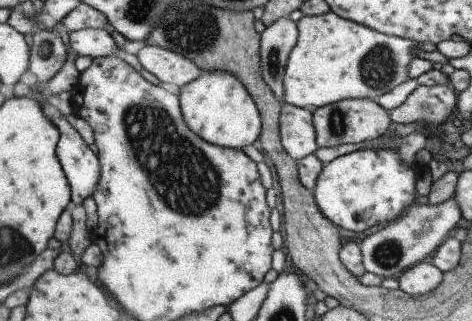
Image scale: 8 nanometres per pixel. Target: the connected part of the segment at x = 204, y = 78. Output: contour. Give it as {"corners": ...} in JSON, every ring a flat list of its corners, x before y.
{"corners":[[225,70,203,71,202,76,181,88,184,116,192,130,208,142,242,149,258,142,263,133,263,115,249,88,234,73]]}

